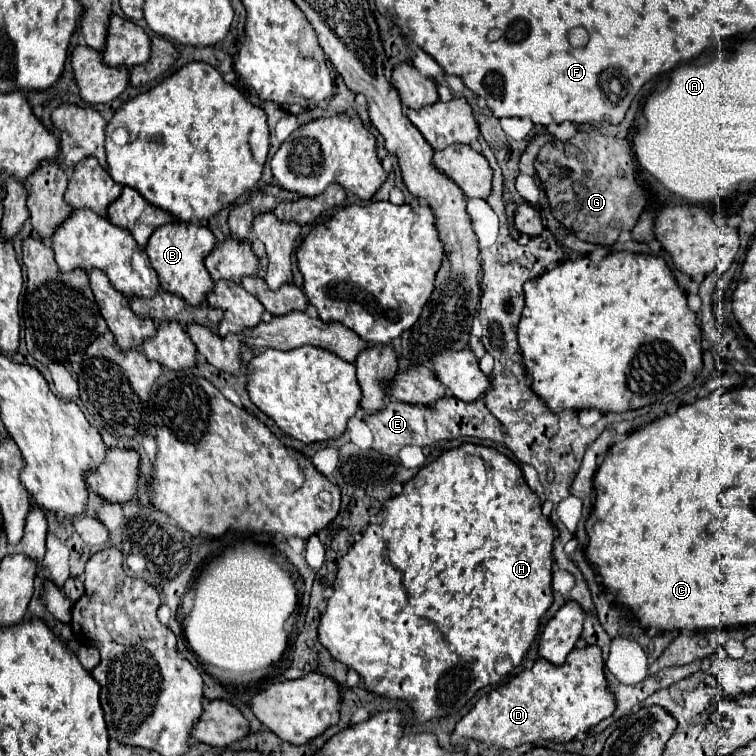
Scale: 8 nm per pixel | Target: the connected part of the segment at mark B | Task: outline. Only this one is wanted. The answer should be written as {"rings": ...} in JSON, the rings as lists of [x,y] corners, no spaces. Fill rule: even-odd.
{"rings":[[[174,222],[156,228],[144,252],[148,254],[150,264],[158,274],[160,286],[166,292],[182,296],[188,304],[198,306],[200,302],[206,300],[206,294],[214,288],[214,280],[204,266],[204,258],[212,252],[214,246],[216,246],[216,238],[208,228],[190,222]]]}

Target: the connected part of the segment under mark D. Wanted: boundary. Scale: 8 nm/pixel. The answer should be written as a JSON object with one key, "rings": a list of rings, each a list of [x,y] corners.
{"rings":[[[598,646],[574,648],[562,666],[554,666],[538,658],[532,670],[520,672],[510,682],[502,684],[500,688],[492,690],[488,696],[480,698],[476,706],[456,724],[450,742],[452,746],[462,746],[462,740],[478,740],[502,750],[510,750],[522,744],[532,744],[536,740],[548,740],[556,744],[570,742],[580,732],[586,732],[592,726],[596,726],[600,720],[608,718],[614,712],[614,708],[616,708],[614,696],[608,692],[608,684],[604,678],[604,662],[602,662],[600,648]]]}

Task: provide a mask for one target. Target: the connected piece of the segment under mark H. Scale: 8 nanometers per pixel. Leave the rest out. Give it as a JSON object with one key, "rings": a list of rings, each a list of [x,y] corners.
{"rings":[[[462,444],[444,452],[438,460],[420,468],[420,472],[404,484],[402,494],[384,502],[382,510],[376,514],[376,520],[364,530],[362,538],[352,544],[346,556],[340,558],[338,574],[334,580],[334,594],[328,598],[326,610],[320,616],[320,644],[330,652],[332,660],[356,670],[364,680],[366,690],[392,700],[406,700],[414,710],[414,720],[420,724],[458,712],[480,688],[500,682],[502,676],[494,670],[498,660],[508,658],[514,666],[520,666],[524,654],[538,634],[540,618],[552,604],[552,544],[556,528],[548,518],[542,516],[540,508],[540,500],[528,488],[520,468],[498,450],[476,444]]]}

